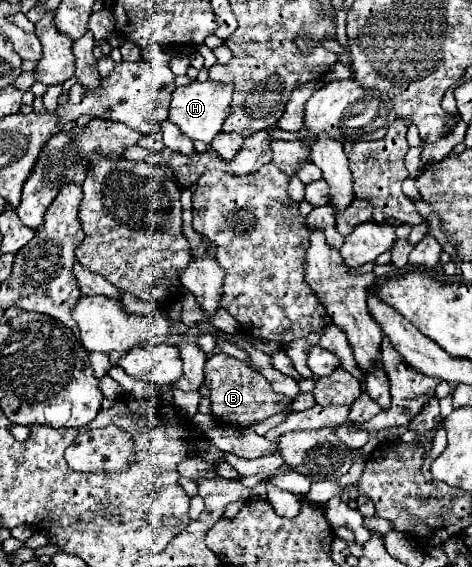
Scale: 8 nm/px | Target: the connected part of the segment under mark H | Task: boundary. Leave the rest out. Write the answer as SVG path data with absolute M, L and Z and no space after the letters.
M191 82L187 86L177 86L171 94L171 104L169 104L169 122L179 126L179 130L191 138L191 140L201 140L201 142L211 142L215 134L221 132L223 120L227 116L227 108L231 102L233 94L233 84L217 84L217 82Z

